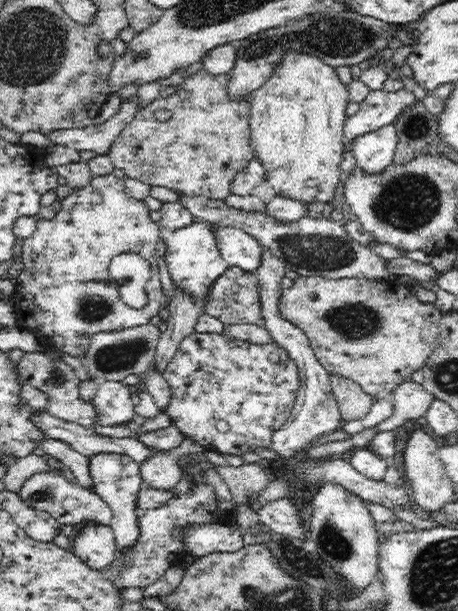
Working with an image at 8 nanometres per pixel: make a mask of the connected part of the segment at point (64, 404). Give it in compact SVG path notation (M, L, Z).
M44 352L24 353L18 362L21 376L34 388L46 393L49 397L47 410L49 414L65 421L74 421L86 427L90 427L90 422L94 420L93 405L83 404L79 400L79 383L73 369L64 361L53 361Z

